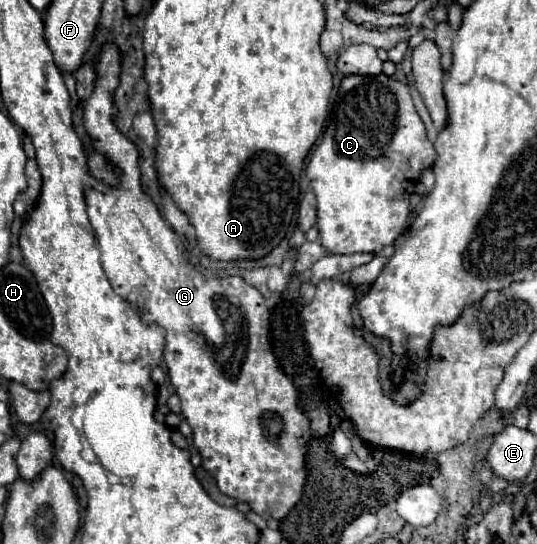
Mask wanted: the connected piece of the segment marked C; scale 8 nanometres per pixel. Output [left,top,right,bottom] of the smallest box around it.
[306,75,436,255]

